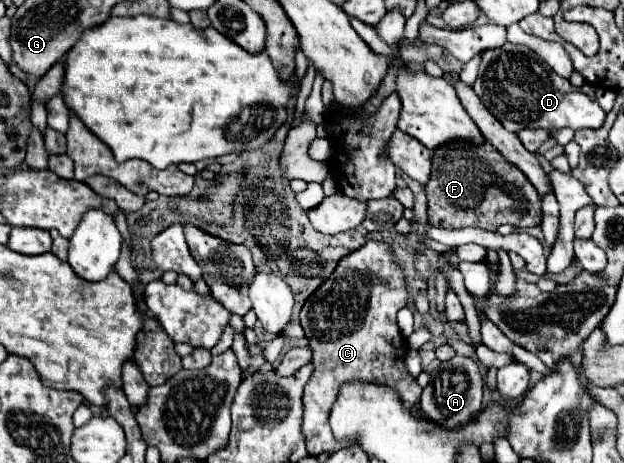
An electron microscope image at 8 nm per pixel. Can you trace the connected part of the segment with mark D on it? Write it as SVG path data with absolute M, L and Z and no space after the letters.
M505 42L501 48L481 52L479 76L473 90L509 132L523 128L599 128L605 122L605 110L597 102L593 86L571 86L569 80L555 74L539 54L521 44Z

